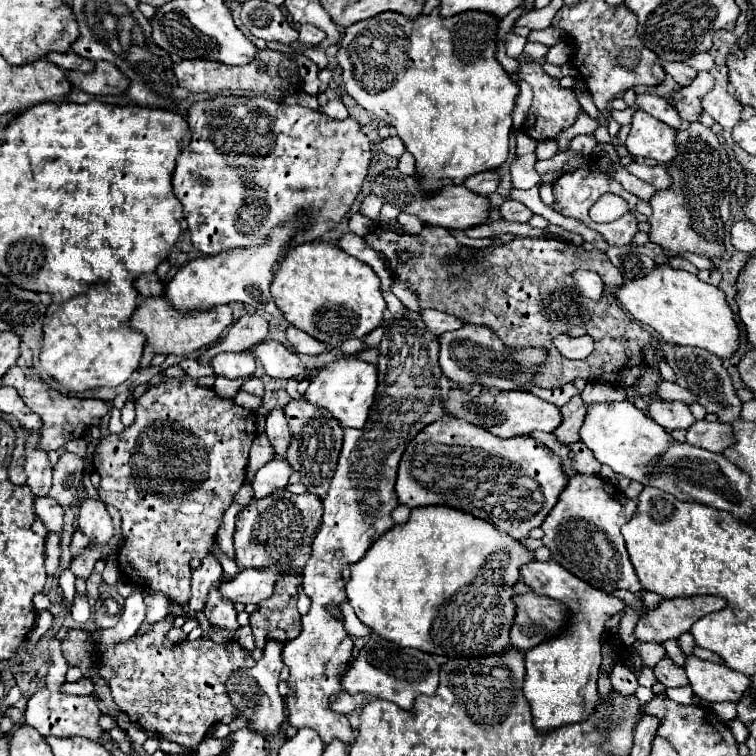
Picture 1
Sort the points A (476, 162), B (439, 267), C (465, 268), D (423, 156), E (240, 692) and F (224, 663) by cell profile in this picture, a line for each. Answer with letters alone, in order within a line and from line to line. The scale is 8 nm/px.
A D
B C
E
F

